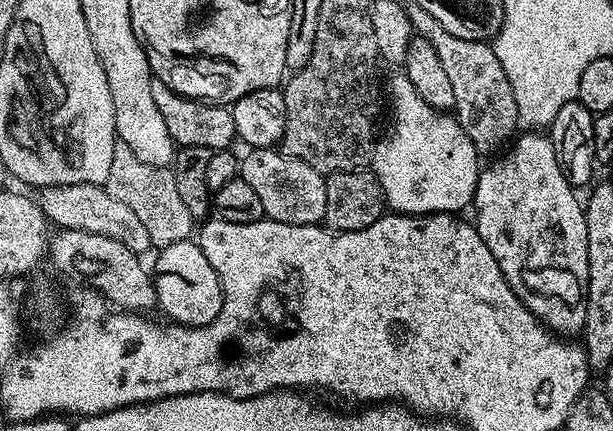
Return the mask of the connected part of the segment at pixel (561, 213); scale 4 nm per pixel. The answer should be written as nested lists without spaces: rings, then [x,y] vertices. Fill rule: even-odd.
[[[536,130],[523,134],[511,141],[501,160],[481,171],[474,227],[482,242],[490,246],[510,290],[536,319],[561,338],[576,338],[584,331],[588,293],[584,204],[572,193],[573,185],[558,166],[551,135]]]

